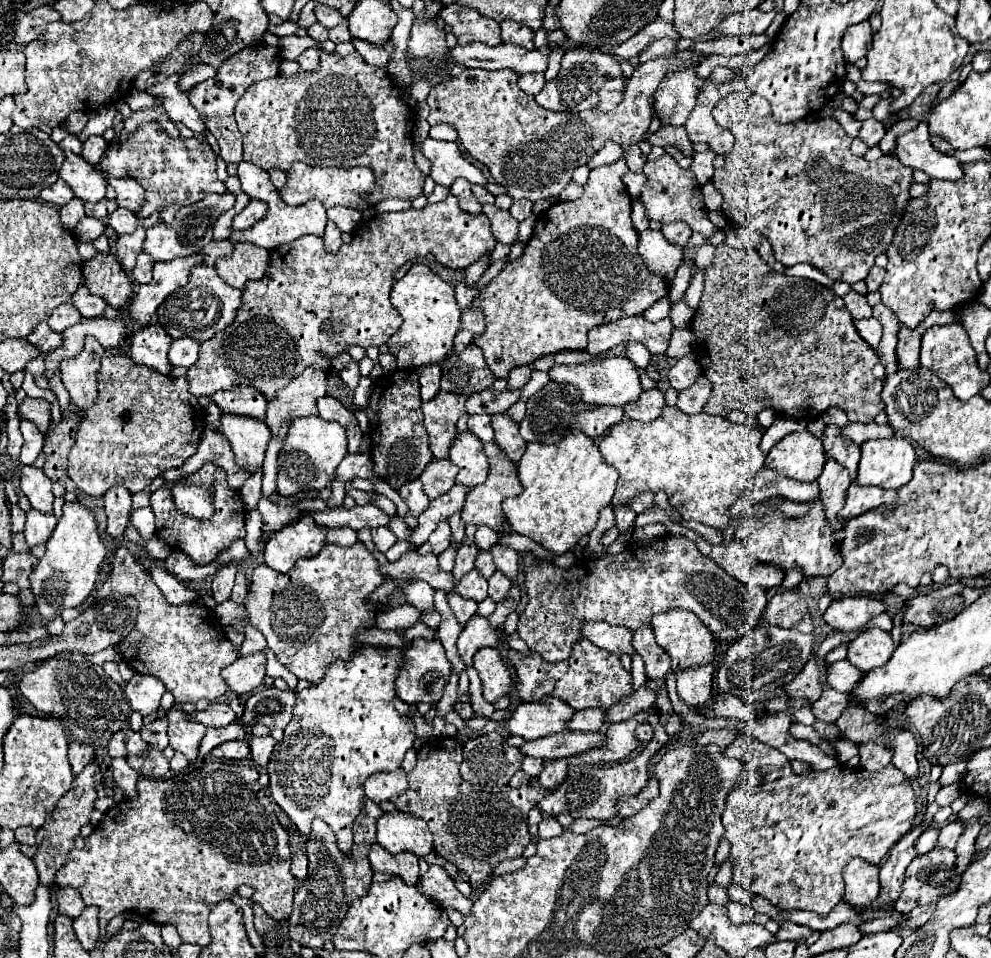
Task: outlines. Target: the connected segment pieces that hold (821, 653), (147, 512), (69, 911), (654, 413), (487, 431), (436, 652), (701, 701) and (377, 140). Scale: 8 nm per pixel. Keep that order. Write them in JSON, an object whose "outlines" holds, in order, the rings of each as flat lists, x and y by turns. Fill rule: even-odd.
{"outlines":[[[834,631,828,635,828,637,817,647,815,652,816,656,818,656,818,663,822,664,822,660,824,660,826,654,839,646,841,643,850,643,860,634,861,631,855,632,841,632]],[[138,508,130,514,130,524,138,530,142,538,154,536,154,512,150,508]],[[58,888,56,900,58,900,58,912,64,916,70,916,70,918,78,918,82,914,82,910,86,908,78,890,74,890,74,888]],[[652,388,652,390,644,390,636,402,628,402,622,410,624,410,626,418,640,420,640,422,650,422,650,420,658,418,664,404,666,404,664,394,656,388]],[[470,416,468,418,468,430,480,440,480,442,492,442,494,434,490,428,490,416]],[[416,638,404,650,404,662,400,666,396,680,396,696,406,704,418,704,418,702,436,704,444,694,444,686,448,684,448,678,450,678,450,662,444,654,444,646,440,644,440,640]],[[712,664,676,672,678,696,694,708,704,708,712,700,712,674,714,674]],[[320,52,318,70,298,72,288,78,276,76,250,86,236,104,236,122,244,136,244,160,260,166,262,170,278,166,286,172,296,160,310,166,366,166,374,170,374,176,378,178,378,186,374,186,374,194,370,194,370,204,384,198,414,200,422,194,426,176,414,164,414,110,402,100,402,92,390,78,388,70,370,66,358,52,346,58]]]}

